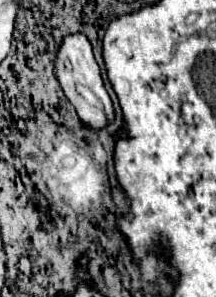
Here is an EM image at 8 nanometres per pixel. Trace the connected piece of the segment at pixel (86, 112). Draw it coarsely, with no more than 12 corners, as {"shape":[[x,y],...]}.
{"shape":[[86,35],[62,37],[56,75],[90,129],[114,119]]}

